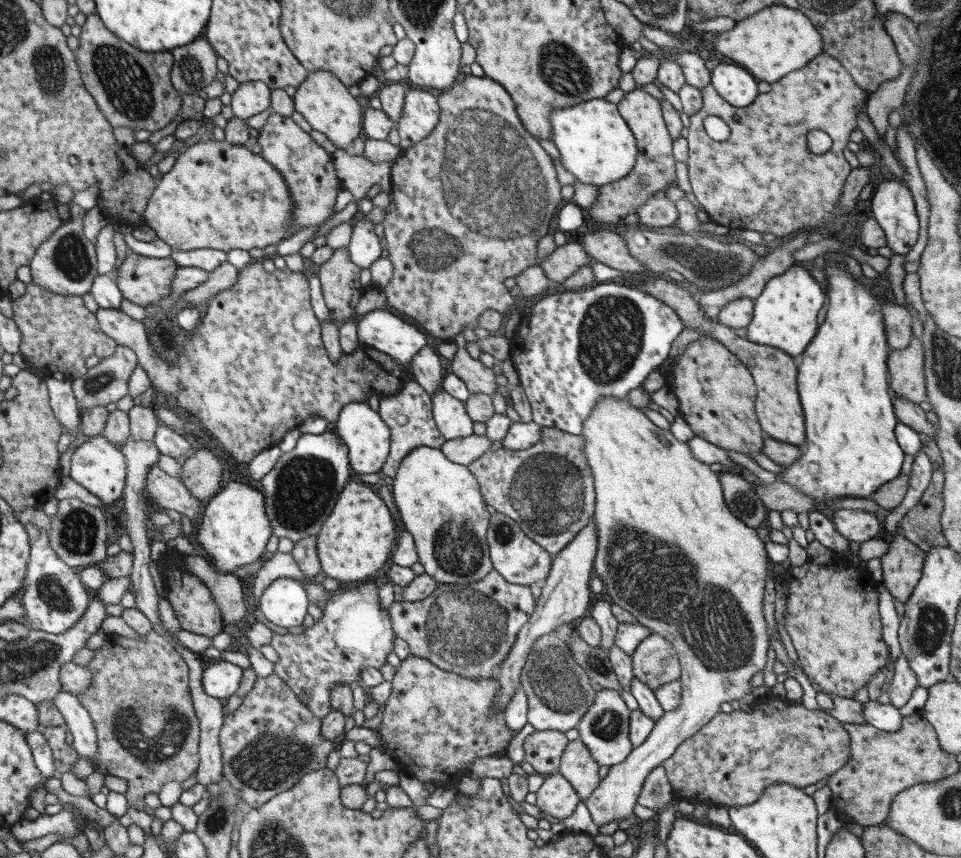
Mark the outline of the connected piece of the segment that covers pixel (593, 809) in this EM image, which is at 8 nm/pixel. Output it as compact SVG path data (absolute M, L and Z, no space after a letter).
M617 396L600 397L596 406L588 415L588 418L582 423L581 435L585 440L585 457L591 473L593 474L593 485L595 486L595 513L594 522L597 528L597 551L593 560L594 570L601 578L606 592L612 597L612 604L624 608L636 620L638 624L653 630L653 633L664 636L676 656L678 656L681 668L682 681L682 700L680 706L671 712L665 712L660 719L657 720L654 729L650 735L639 747L633 747L632 752L626 757L624 762L609 767L608 774L599 782L599 785L592 791L592 794L585 800L585 805L591 814L591 819L600 827L614 820L619 821L628 817L632 818L634 806L638 802L643 784L647 776L652 772L653 768L661 765L667 758L670 758L674 751L688 738L692 737L700 728L704 727L712 718L716 717L720 710L720 706L724 702L732 702L732 700L744 700L744 702L753 704L755 698L753 694L753 686L751 685L752 676L757 672L766 668L768 661L768 651L771 647L768 640L768 628L763 610L763 597L765 592L766 577L771 575L768 570L766 561L767 552L765 543L758 537L755 528L746 526L739 518L736 518L723 497L723 490L719 475L713 472L709 465L700 462L691 451L687 442L678 441L667 429L659 428L654 425L644 412L632 406L629 401L630 396L618 398Z

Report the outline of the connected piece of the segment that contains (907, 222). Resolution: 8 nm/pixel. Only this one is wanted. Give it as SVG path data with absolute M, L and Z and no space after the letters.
M900 180L882 182L873 191L871 197L871 209L869 216L876 219L876 222L884 229L886 246L896 255L907 255L917 244L919 238L919 218L916 212L916 203L912 193L908 190L907 184Z

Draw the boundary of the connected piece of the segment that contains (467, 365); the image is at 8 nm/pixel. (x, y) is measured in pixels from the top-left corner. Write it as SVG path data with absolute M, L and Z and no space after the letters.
M464 348L457 350L451 363L452 372L463 380L471 394L482 393L492 397L496 389L501 389L496 382L494 371L480 360L472 358Z

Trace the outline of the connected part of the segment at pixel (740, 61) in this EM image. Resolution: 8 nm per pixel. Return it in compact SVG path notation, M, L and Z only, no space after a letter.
M772 5L751 14L728 32L709 34L707 43L740 67L744 67L759 81L773 83L789 72L803 66L823 53L822 35L812 21L799 10L786 5Z

